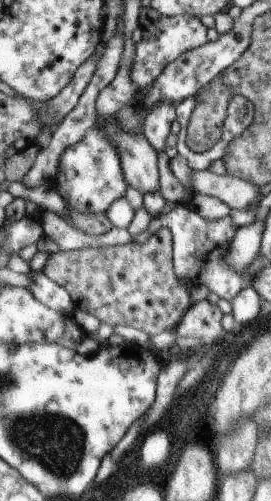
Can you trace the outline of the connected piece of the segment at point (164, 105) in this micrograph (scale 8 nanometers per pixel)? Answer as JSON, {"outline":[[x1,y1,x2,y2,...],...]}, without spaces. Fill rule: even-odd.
{"outline":[[163,101,146,114,144,133,158,154,165,150,165,140,171,132,171,124,178,116,176,108,177,104]]}

